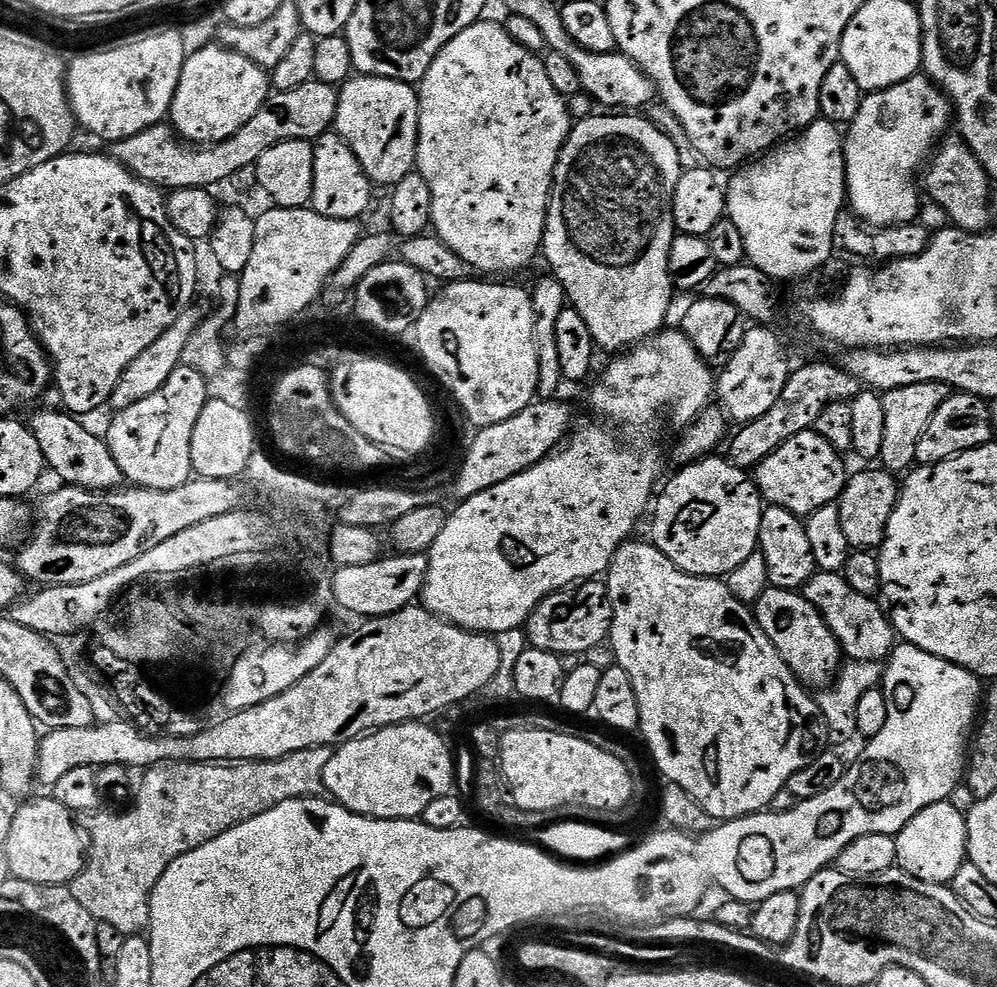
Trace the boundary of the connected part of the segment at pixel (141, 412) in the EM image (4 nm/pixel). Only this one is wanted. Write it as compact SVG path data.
M181 366L174 370L174 374L170 374L162 390L150 394L150 398L142 398L142 402L134 402L134 406L126 410L116 412L115 419L108 428L106 443L114 462L118 462L121 477L129 485L150 490L174 490L193 479L190 442L194 438L194 426L198 422L198 414L202 414L209 399L210 380L194 369Z

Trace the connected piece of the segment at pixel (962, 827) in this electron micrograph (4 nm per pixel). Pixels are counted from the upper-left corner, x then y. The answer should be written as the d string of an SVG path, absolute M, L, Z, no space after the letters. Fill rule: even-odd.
M945 802L926 806L907 826L896 833L896 863L903 872L931 884L951 885L954 874L966 862L968 854L968 821L965 813Z

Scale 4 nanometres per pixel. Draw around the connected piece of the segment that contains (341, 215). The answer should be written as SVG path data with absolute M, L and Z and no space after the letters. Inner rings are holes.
M336 131L322 134L314 142L314 190L312 191L312 211L331 220L360 220L363 212L372 204L374 185L362 170L354 150Z

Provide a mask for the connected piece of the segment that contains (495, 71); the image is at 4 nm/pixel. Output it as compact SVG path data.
M488 18L481 19L479 22L470 25L466 30L462 30L462 34L458 34L446 45L438 54L438 58L434 58L434 62L430 66L430 70L426 70L424 79L418 85L418 95L420 97L420 129L418 130L418 146L416 147L416 167L415 171L420 173L422 178L426 178L426 186L430 186L430 198L432 199L432 223L435 235L440 237L442 242L446 242L446 246L450 246L450 250L454 250L454 254L458 254L458 258L462 258L462 262L469 264L473 270L480 274L488 274L484 272L516 272L519 268L524 268L531 262L535 256L541 251L544 243L544 227L548 221L548 202L552 199L552 175L556 173L556 163L560 157L560 151L563 150L565 142L568 140L569 134L572 132L574 123L573 116L568 111L568 100L562 94L558 94L558 90L554 90L554 85L550 82L550 78L546 78L546 66L543 59L538 55L535 56L530 49L518 41L512 40L512 36L500 24L491 24Z

